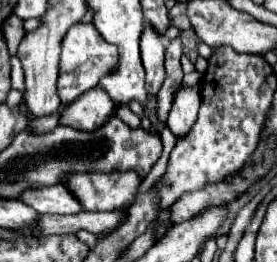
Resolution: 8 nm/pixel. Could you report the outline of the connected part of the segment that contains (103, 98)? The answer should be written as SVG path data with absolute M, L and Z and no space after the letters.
M92 88L88 92L84 92L84 96L78 96L72 104L68 104L62 110L60 124L72 126L76 130L92 132L106 122L112 108L114 108L114 104L112 104L110 96L100 88Z

